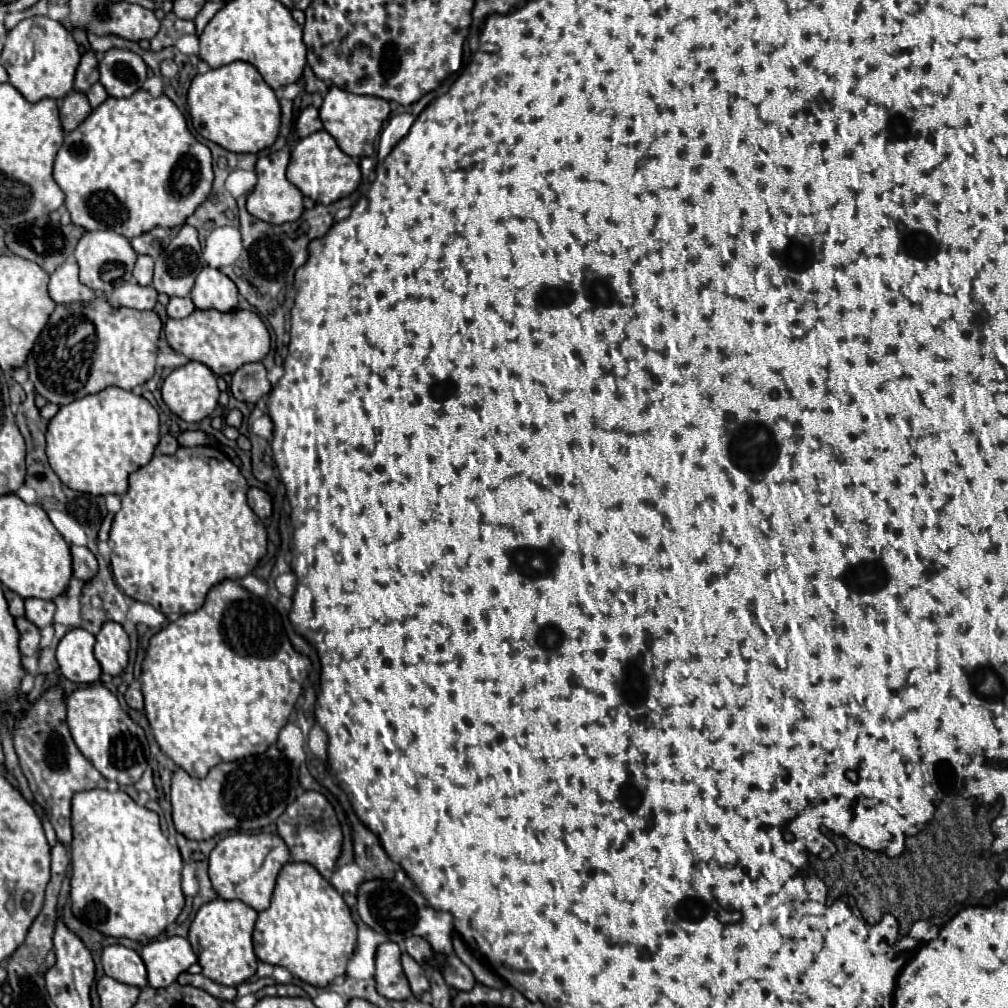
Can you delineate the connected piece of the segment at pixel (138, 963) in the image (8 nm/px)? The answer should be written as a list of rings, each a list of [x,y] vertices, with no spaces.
[[[106,946],[102,950],[102,966],[106,976],[136,988],[144,988],[148,984],[146,966],[142,958],[126,948],[126,946]]]

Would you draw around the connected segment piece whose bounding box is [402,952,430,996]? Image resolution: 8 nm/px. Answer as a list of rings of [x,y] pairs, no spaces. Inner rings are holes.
[[[406,952],[402,954],[402,968],[404,968],[404,974],[406,974],[406,978],[410,982],[410,988],[412,988],[412,992],[416,996],[420,996],[422,992],[430,990],[430,984],[428,984],[424,968],[414,958],[410,958],[410,954],[406,954]]]

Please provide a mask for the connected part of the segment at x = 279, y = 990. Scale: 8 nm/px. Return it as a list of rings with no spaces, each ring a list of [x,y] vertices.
[[[274,984],[256,992],[256,998],[264,998],[264,996],[306,996],[306,992],[296,984]]]

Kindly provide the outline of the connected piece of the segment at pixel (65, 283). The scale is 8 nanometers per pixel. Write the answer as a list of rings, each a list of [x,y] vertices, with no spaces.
[[[66,260],[54,274],[50,276],[48,284],[50,298],[58,304],[68,304],[68,302],[90,302],[94,298],[94,290],[88,286],[82,286],[78,280],[78,264],[74,260]]]

